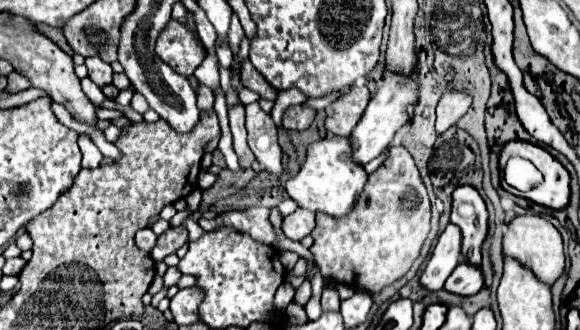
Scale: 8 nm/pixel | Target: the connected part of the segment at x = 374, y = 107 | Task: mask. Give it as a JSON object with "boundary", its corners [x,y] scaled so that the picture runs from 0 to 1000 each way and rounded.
{"boundary":[[[666,224],[648,291],[634,309],[628,352],[614,376],[614,388],[603,406],[603,448],[607,448],[607,485],[621,503],[634,497],[641,479],[655,473],[666,442],[676,430],[679,406],[703,370],[703,339],[714,333],[721,303],[721,255],[717,236],[686,236],[683,224]]]}

